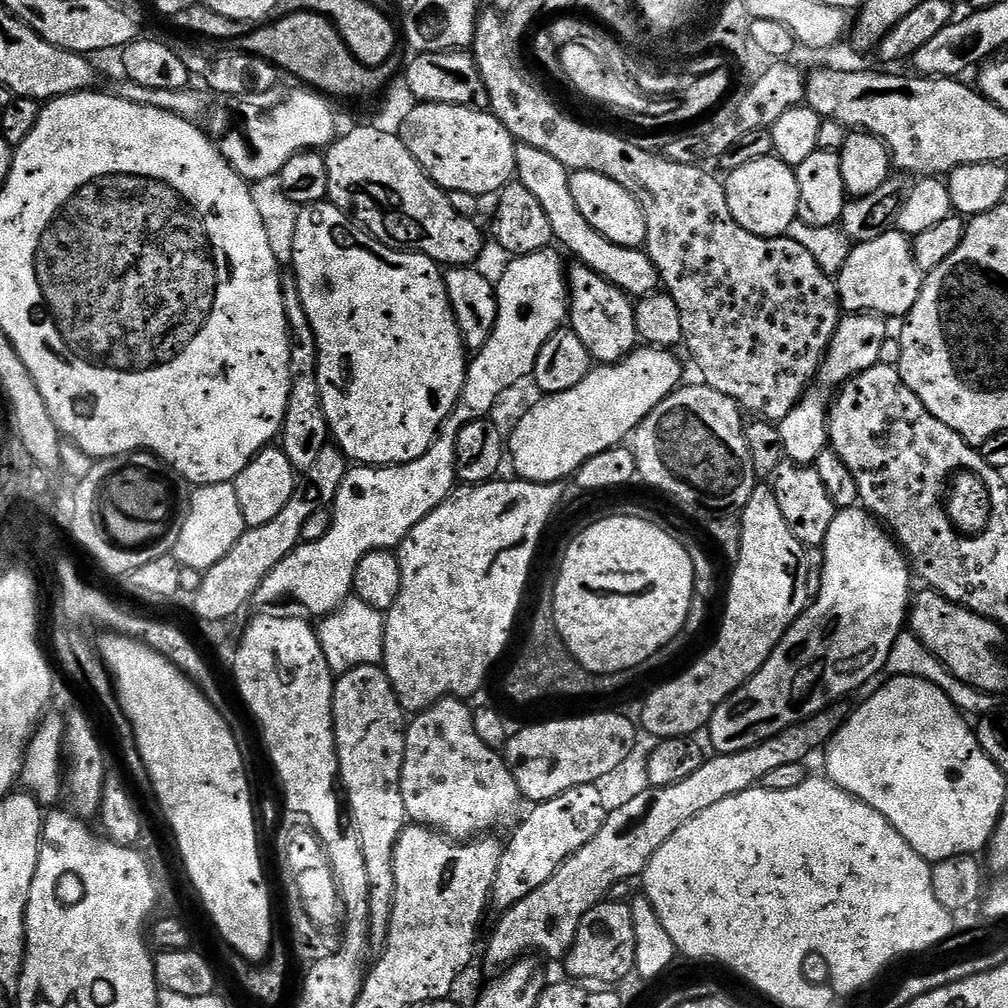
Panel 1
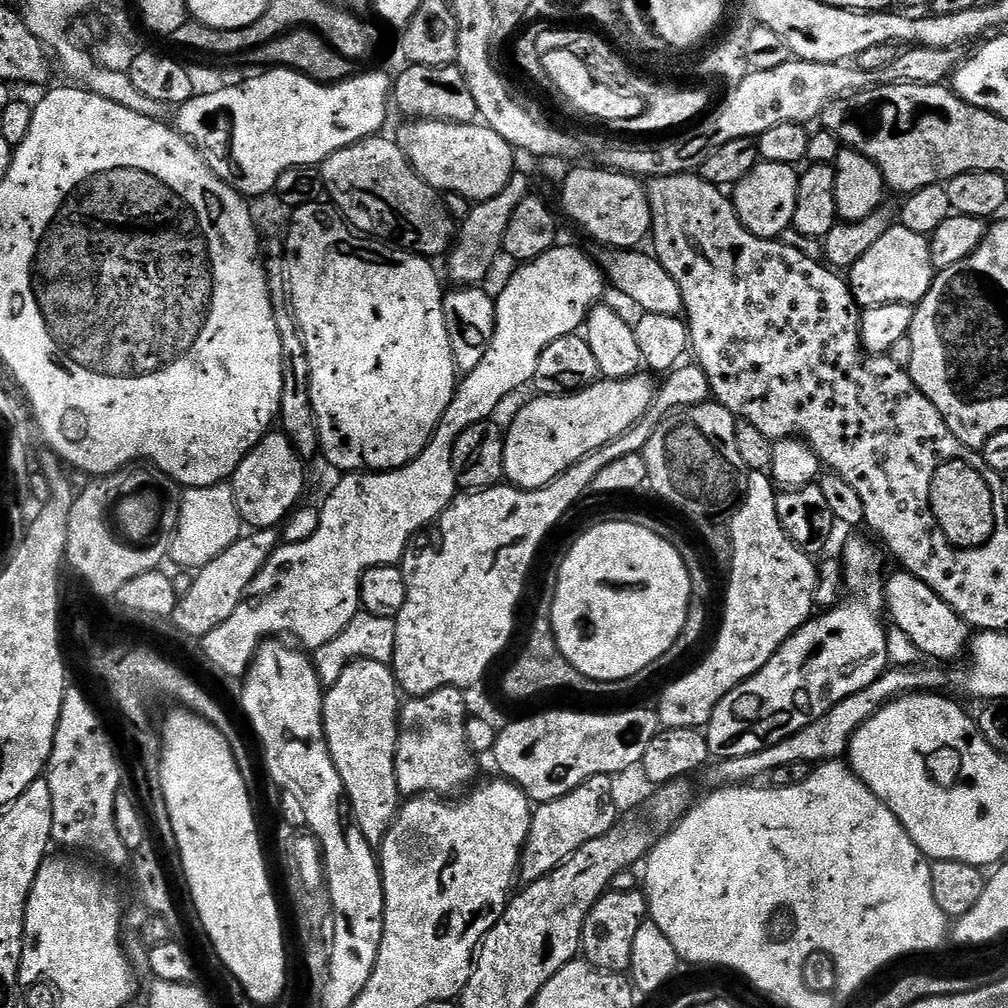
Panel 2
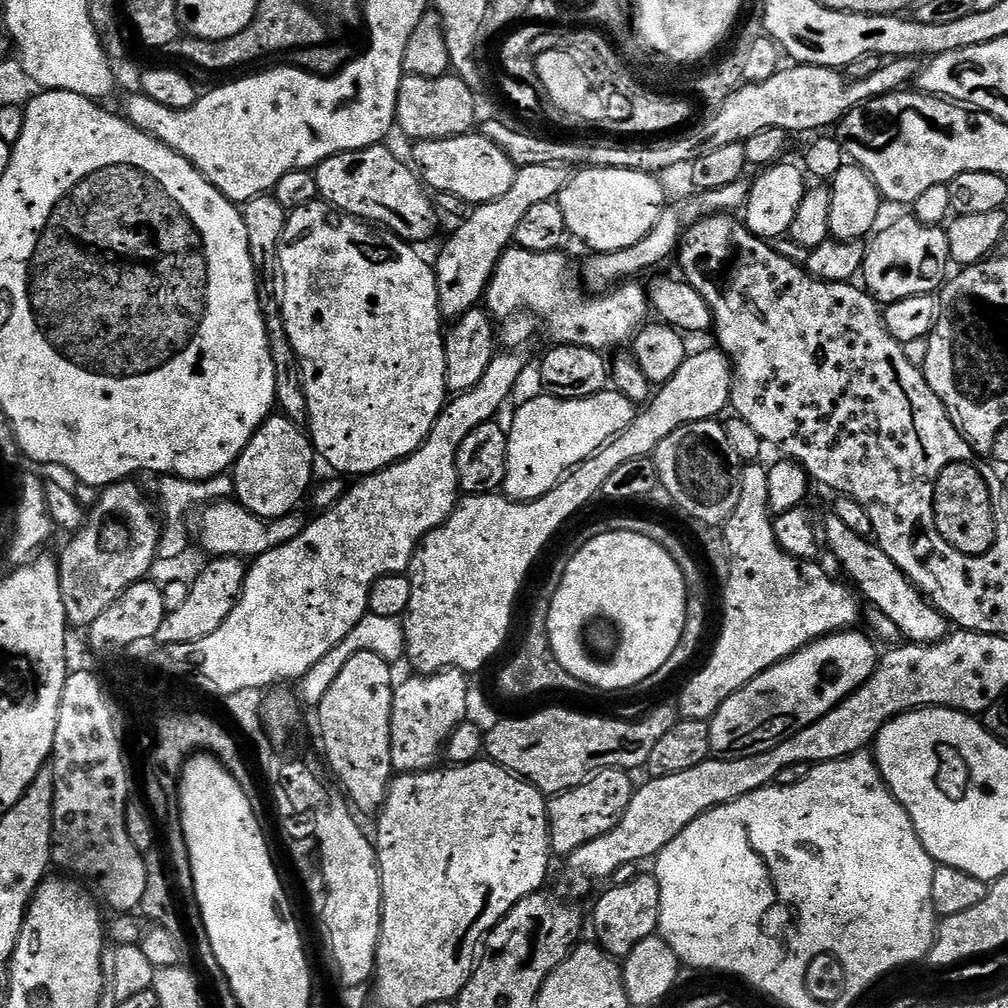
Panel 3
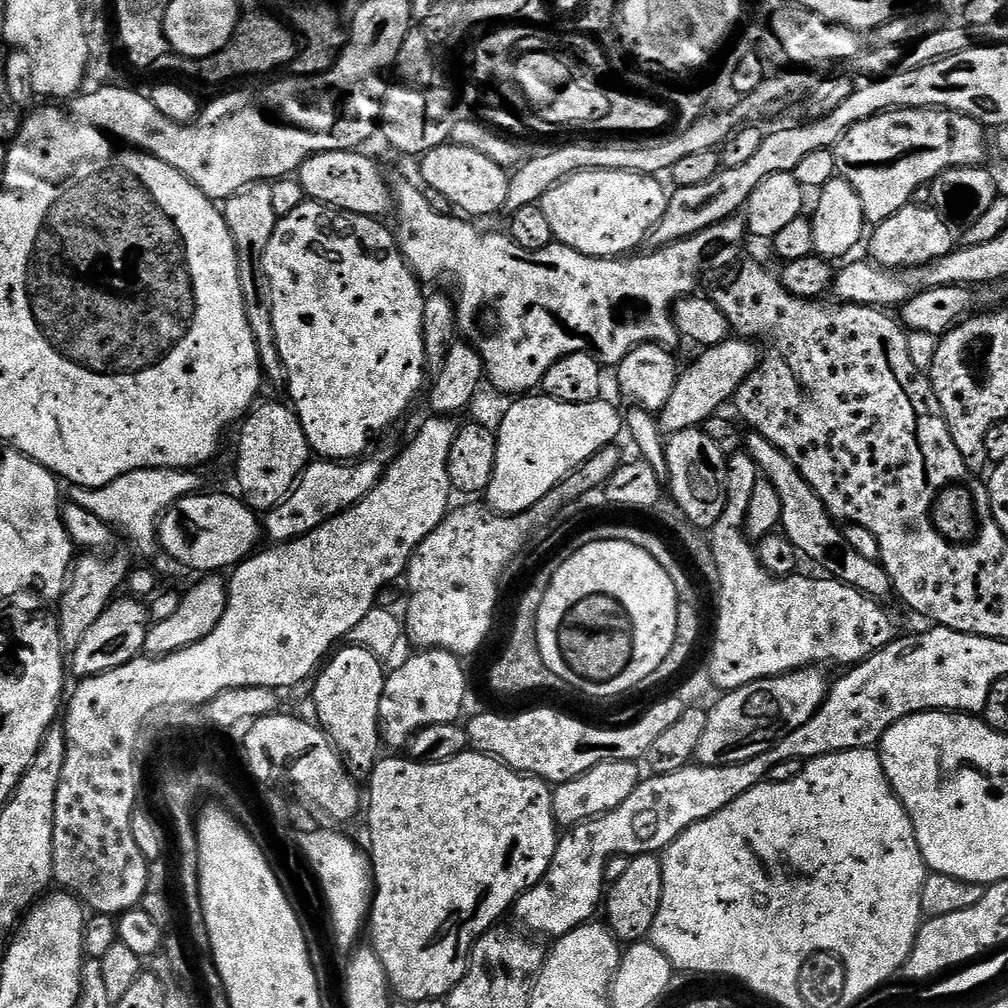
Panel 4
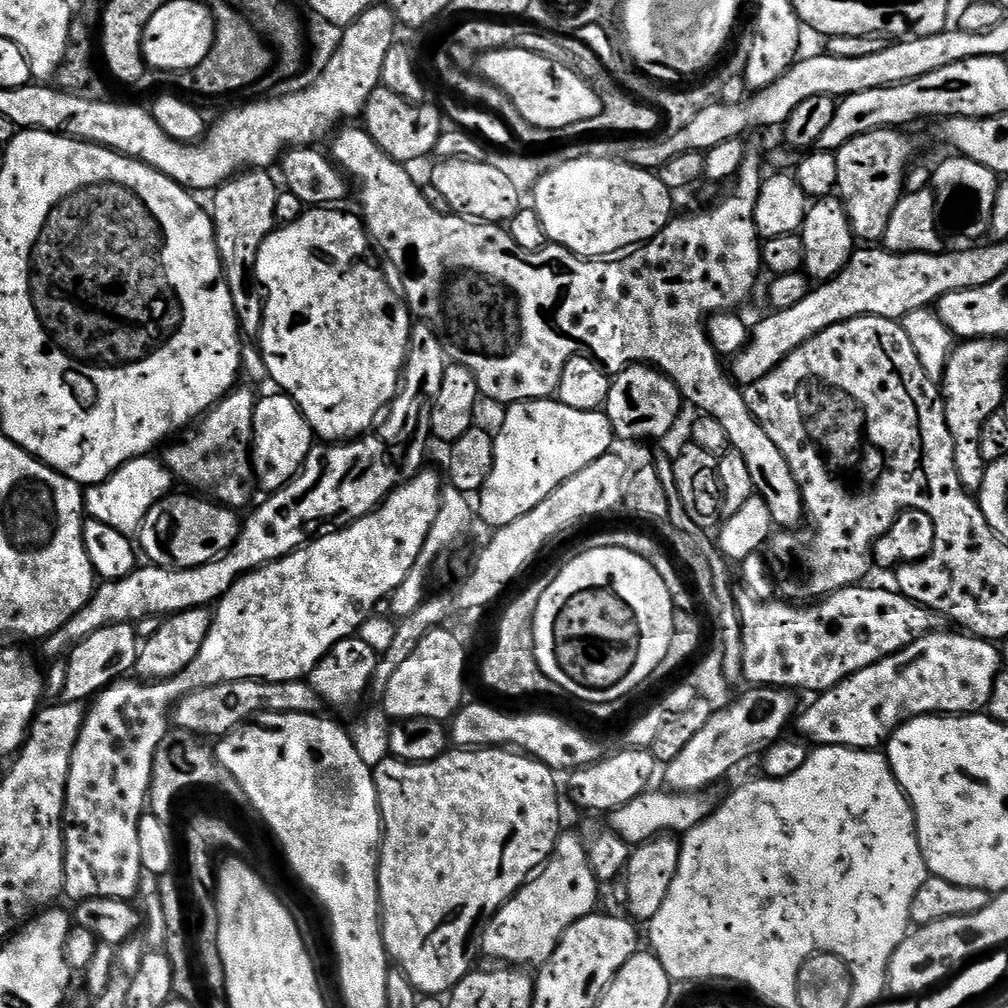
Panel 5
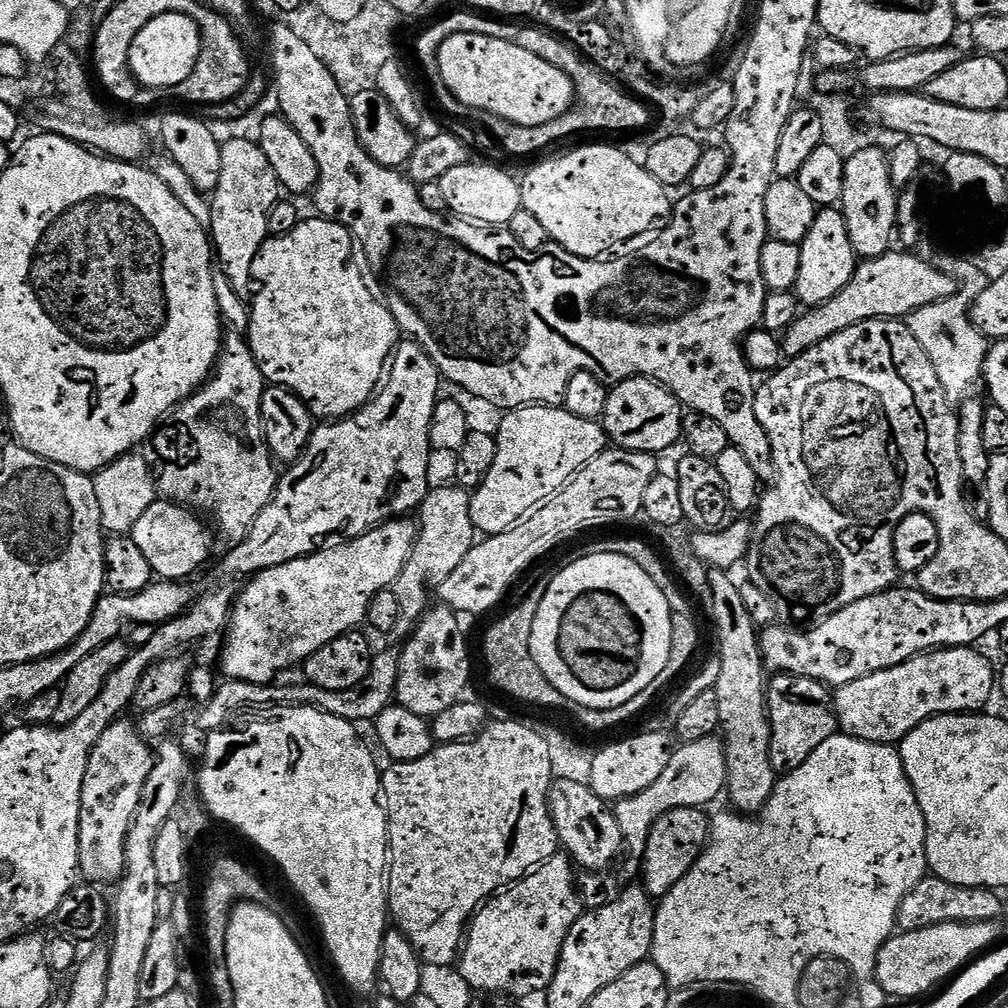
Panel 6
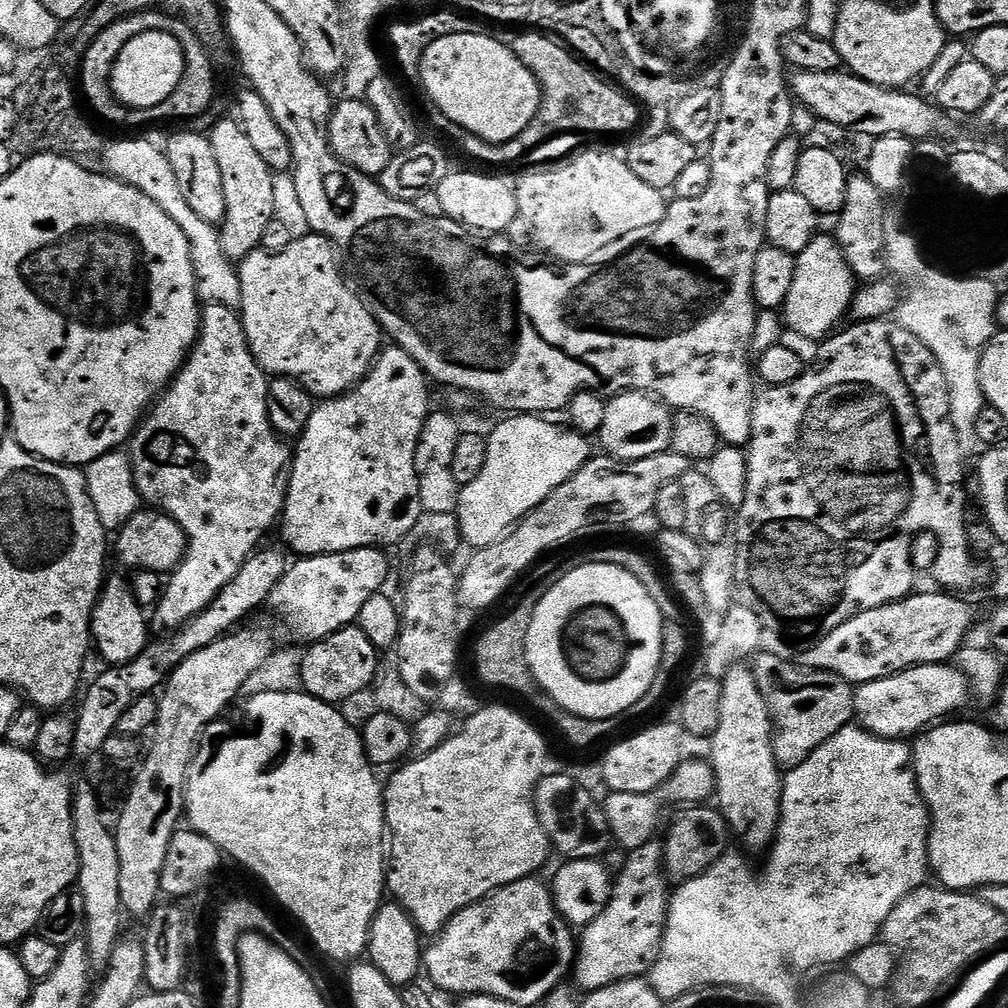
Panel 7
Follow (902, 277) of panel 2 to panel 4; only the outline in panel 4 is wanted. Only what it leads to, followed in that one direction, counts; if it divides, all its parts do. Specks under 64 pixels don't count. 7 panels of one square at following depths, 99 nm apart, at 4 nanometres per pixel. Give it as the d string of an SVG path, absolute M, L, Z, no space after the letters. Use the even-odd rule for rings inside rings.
M907 204L905 208L871 229L870 239L867 241L867 244L869 243L867 255L880 267L889 270L923 268L925 264L953 251L952 228L944 220L947 219L937 212L935 207L927 204Z

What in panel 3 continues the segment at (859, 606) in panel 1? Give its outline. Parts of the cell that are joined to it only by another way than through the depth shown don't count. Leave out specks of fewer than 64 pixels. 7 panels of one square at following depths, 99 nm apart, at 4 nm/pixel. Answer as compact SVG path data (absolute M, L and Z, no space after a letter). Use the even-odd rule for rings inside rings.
M860 630L834 632L831 636L821 636L811 644L797 650L792 656L780 660L770 666L762 674L758 674L749 684L739 688L714 713L708 725L710 730L710 746L712 752L724 758L734 756L753 756L759 752L770 750L779 740L793 733L798 728L810 726L818 718L822 718L831 708L847 698L852 691L870 676L876 668L878 651L860 633Z

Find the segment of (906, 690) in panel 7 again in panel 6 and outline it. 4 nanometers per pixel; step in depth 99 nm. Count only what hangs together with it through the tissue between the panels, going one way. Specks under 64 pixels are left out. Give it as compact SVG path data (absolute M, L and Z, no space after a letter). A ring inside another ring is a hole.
M969 646L967 648L938 648L930 652L924 652L921 656L910 658L906 662L902 662L893 668L886 670L878 670L874 674L870 674L866 678L858 678L854 682L850 682L846 686L835 689L834 692L834 707L836 710L836 722L839 731L845 736L853 736L859 740L866 742L874 742L875 744L891 744L893 746L899 745L900 741L906 738L906 734L910 734L910 730L914 730L924 720L929 720L931 716L951 716L953 714L976 714L981 711L980 708L992 696L992 691L995 693L998 688L998 672L997 669L992 669L992 664L983 656L982 653L976 652L975 647Z

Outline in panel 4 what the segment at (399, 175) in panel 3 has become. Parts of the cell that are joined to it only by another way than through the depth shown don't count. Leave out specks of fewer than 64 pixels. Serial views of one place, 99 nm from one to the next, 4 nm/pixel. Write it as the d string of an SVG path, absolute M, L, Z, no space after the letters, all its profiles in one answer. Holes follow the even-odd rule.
M353 150L351 152L319 152L314 154L306 162L302 162L298 169L298 179L305 197L309 201L318 204L329 204L331 208L341 208L344 212L353 212L363 216L374 216L384 218L384 215L391 213L394 208L394 192L384 181L380 168L368 156L363 156L363 151Z

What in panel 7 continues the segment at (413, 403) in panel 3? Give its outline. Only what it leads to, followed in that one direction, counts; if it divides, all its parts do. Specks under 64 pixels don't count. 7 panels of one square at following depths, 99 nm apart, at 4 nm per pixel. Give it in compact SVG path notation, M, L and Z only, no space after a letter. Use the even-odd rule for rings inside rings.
M319 234L307 235L308 236L297 235L290 242L290 246L286 246L281 252L257 250L251 252L246 259L239 261L238 273L240 275L242 300L238 312L244 321L244 333L248 339L248 345L252 348L254 358L269 377L294 380L297 384L301 384L307 392L312 393L313 397L331 398L341 396L344 392L350 391L350 389L354 387L359 380L362 380L365 374L372 369L372 363L376 361L376 357L379 356L382 347L382 341L380 341L382 329L380 325L376 323L376 317L373 316L371 308L369 308L367 303L350 287L349 281L346 279L345 273L338 263L338 253L332 241L327 240L324 236Z

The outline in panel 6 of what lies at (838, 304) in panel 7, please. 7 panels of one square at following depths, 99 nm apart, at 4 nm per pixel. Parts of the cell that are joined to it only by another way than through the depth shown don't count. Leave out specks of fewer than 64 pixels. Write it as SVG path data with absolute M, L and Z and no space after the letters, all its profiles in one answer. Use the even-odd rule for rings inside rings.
M839 207L820 208L814 218L814 226L799 244L802 263L798 266L798 282L794 295L801 305L817 308L822 302L830 302L854 274L858 257L854 246L850 246L850 236L846 230L846 218Z

